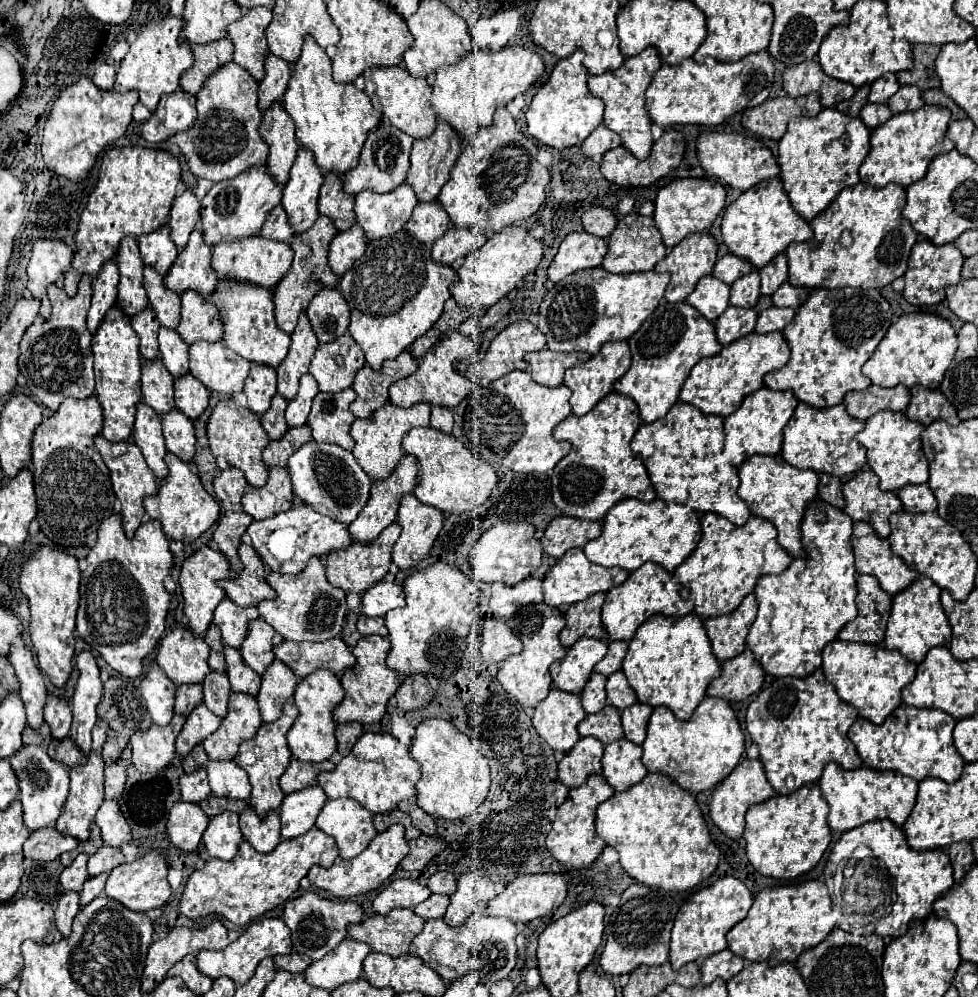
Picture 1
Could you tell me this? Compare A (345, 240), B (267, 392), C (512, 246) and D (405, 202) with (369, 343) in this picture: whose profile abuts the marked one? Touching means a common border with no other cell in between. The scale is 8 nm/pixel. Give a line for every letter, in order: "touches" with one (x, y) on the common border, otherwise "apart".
A: touches (356, 261)
B: apart
C: touches (452, 283)
D: touches (384, 236)

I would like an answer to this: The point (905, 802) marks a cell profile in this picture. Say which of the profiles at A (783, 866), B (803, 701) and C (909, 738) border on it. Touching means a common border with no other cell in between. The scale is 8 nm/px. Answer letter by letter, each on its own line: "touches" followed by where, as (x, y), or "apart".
A: touches (828, 806)
B: touches (838, 766)
C: touches (891, 770)

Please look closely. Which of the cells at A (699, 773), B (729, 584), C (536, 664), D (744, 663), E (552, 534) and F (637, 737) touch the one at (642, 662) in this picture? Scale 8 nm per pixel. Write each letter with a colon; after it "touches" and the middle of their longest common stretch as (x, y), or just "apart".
A: touches (674, 713)
B: touches (698, 615)
C: apart
D: touches (715, 678)
E: apart
F: touches (645, 703)

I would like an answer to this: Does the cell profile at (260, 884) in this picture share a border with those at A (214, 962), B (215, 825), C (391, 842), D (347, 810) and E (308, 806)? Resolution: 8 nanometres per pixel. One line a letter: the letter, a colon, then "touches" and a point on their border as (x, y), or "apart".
A: touches (251, 922)
B: touches (231, 858)
C: touches (321, 866)
D: touches (332, 838)
E: touches (298, 836)

